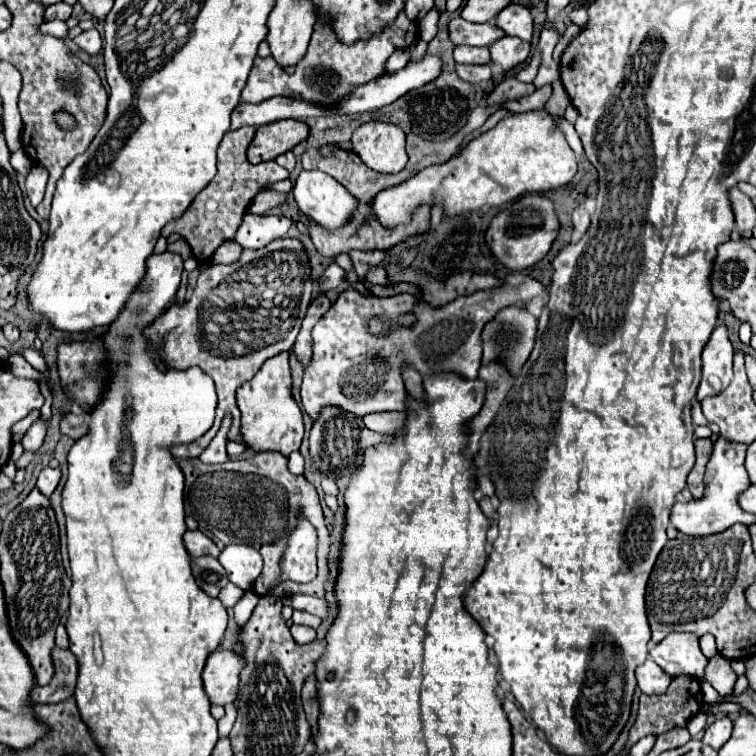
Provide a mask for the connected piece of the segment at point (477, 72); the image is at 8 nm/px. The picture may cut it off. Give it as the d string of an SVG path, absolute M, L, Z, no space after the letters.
M456 65L456 73L464 81L488 81L490 79L488 65Z

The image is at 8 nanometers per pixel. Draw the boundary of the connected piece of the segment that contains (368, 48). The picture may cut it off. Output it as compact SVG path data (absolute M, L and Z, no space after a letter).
M404 11L398 13L398 19L394 19L394 23L390 23L390 27L384 27L378 35L372 35L370 39L360 39L358 43L354 45L346 45L342 43L336 35L334 35L334 29L330 27L328 23L328 15L320 17L314 25L314 33L312 33L312 39L310 39L310 45L308 45L308 51L306 55L298 61L296 65L296 71L290 75L286 73L282 67L278 67L278 63L272 59L272 57L256 57L254 59L254 67L252 67L252 73L248 77L248 83L242 91L242 101L244 103L262 103L266 99L272 99L272 97L290 97L290 99L302 99L306 103L312 103L312 105L320 105L320 107L336 107L342 99L346 99L356 87L380 77L382 73L386 73L386 61L388 57L396 51L396 49L408 49L410 45L414 45L418 41L418 23L408 19Z

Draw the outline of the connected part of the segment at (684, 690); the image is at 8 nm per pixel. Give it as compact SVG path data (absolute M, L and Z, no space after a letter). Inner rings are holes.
M674 677L666 693L654 696L642 695L638 719L636 719L634 727L630 729L626 749L630 749L630 745L636 743L644 735L660 735L674 727L684 727L688 723L688 719L700 711L700 705L702 705L702 691L700 691L700 683L694 677Z

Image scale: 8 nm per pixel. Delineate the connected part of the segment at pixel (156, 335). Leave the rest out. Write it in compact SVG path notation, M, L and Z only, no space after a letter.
M286 237L286 239L272 241L262 249L254 249L254 251L244 249L240 259L230 263L230 265L212 265L210 269L206 269L198 277L192 299L188 299L182 305L176 305L174 309L168 309L164 315L160 315L152 323L150 329L144 331L150 347L160 351L160 353L156 353L158 369L180 369L180 371L184 371L188 367L200 367L204 373L208 373L214 379L214 385L216 385L218 402L214 425L210 427L210 431L206 431L194 443L170 447L170 453L176 459L198 457L208 447L208 443L214 439L214 435L218 433L226 413L232 415L232 427L228 431L228 439L240 437L240 411L238 411L236 399L234 399L236 389L244 381L248 381L262 367L262 363L266 359L270 359L282 351L292 349L296 335L300 331L302 319L306 315L310 295L312 295L312 281L310 281L310 265L308 265L306 251L298 239Z

